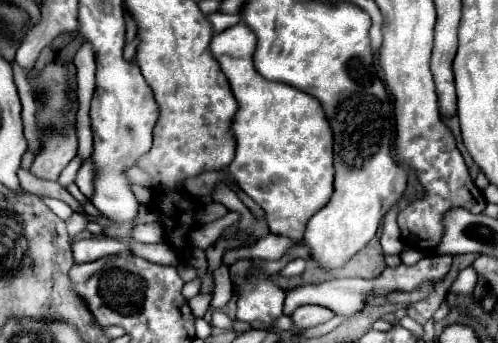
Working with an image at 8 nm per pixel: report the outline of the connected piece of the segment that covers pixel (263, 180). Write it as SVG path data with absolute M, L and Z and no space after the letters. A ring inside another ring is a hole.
M240 24L232 26L214 36L210 50L218 60L224 76L230 82L234 98L238 100L238 112L232 120L232 132L236 138L236 158L228 166L230 174L234 174L240 188L264 210L266 222L272 234L288 236L294 240L302 240L304 230L312 214L316 214L324 204L328 204L332 196L334 182L334 134L326 120L322 104L310 94L284 84L262 78L254 68L254 50L256 50L256 34Z

